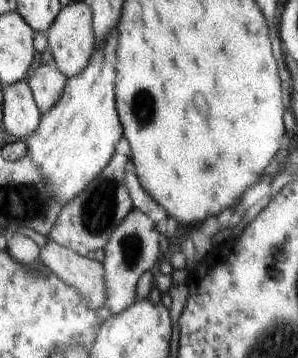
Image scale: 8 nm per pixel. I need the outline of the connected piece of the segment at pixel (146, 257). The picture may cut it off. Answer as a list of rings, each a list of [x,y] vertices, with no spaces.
[[[133,208],[109,237],[104,246],[105,257],[102,265],[105,271],[106,306],[109,306],[113,315],[123,312],[133,304],[137,280],[144,272],[150,271],[157,264],[161,254],[159,235],[160,232],[151,217]]]

